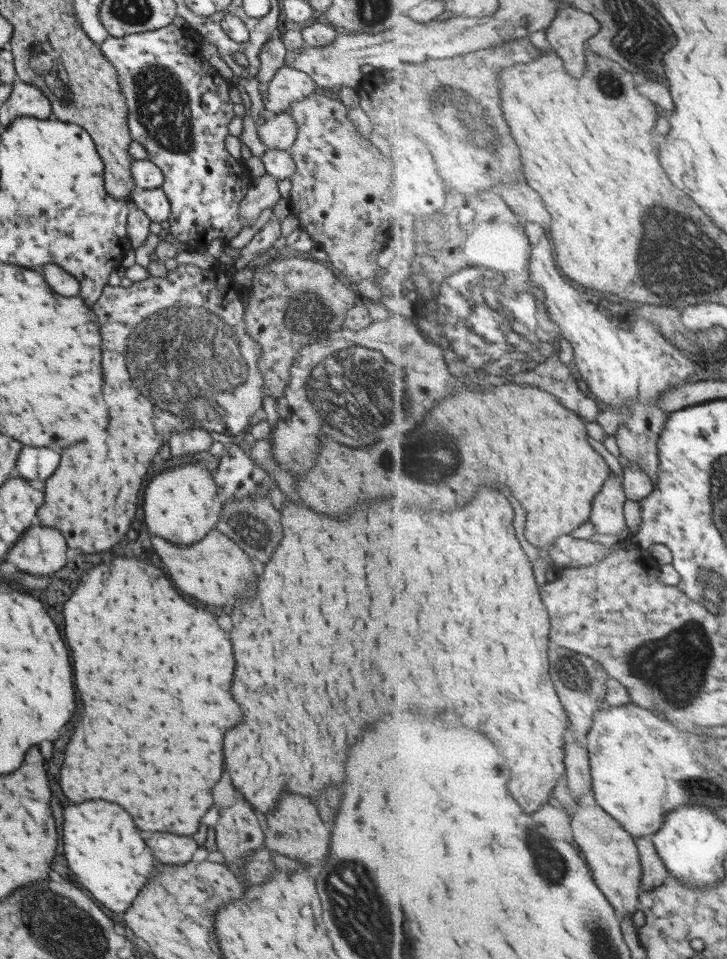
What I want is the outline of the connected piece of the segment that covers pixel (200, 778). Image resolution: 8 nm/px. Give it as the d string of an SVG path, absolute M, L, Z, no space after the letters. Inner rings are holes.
M115 558L109 564L97 564L89 568L77 588L69 594L65 606L63 606L63 636L65 644L69 648L71 656L71 668L73 668L73 684L77 692L77 700L85 706L81 706L81 712L77 716L73 734L65 746L63 762L59 770L59 786L63 794L71 802L83 802L83 800L107 800L119 804L133 820L133 824L139 830L151 830L151 832L171 832L171 834L193 834L199 826L201 814L211 806L211 788L219 780L221 770L221 740L225 730L233 728L237 722L241 722L239 706L229 696L229 684L233 676L233 658L231 658L231 646L225 638L223 630L215 624L215 618L195 606L189 604L183 596L175 592L171 582L163 576L161 570L153 568L147 562L135 560L135 558ZM103 586L111 586L113 592L105 592Z

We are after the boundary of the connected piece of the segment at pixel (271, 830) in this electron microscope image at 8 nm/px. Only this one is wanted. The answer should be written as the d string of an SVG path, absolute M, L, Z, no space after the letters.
M281 792L279 802L266 812L265 824L267 828L263 830L264 846L269 851L275 851L287 859L291 858L298 864L305 863L307 866L314 864L321 866L326 859L329 848L329 827L325 826L326 823L317 816L315 806L311 806L307 798Z

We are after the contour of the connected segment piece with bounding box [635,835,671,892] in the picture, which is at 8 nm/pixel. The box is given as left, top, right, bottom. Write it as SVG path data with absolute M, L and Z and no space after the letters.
M647 835L635 838L641 851L642 865L645 867L644 883L647 892L660 887L671 875L658 853L652 837L652 835Z

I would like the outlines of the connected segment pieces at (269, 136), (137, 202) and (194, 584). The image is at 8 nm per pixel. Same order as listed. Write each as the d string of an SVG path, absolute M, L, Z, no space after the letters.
M279 113L271 120L266 120L263 124L255 127L259 141L267 149L288 150L297 136L296 124L286 113Z
M160 188L136 189L128 194L129 204L141 210L153 222L166 220L169 215L169 201Z
M216 528L211 529L201 540L189 546L169 544L159 536L151 536L151 546L155 554L159 556L159 560L163 562L173 584L203 604L227 606L237 592L247 594L247 596L253 594L251 586L255 582L255 574L248 560L249 556Z

